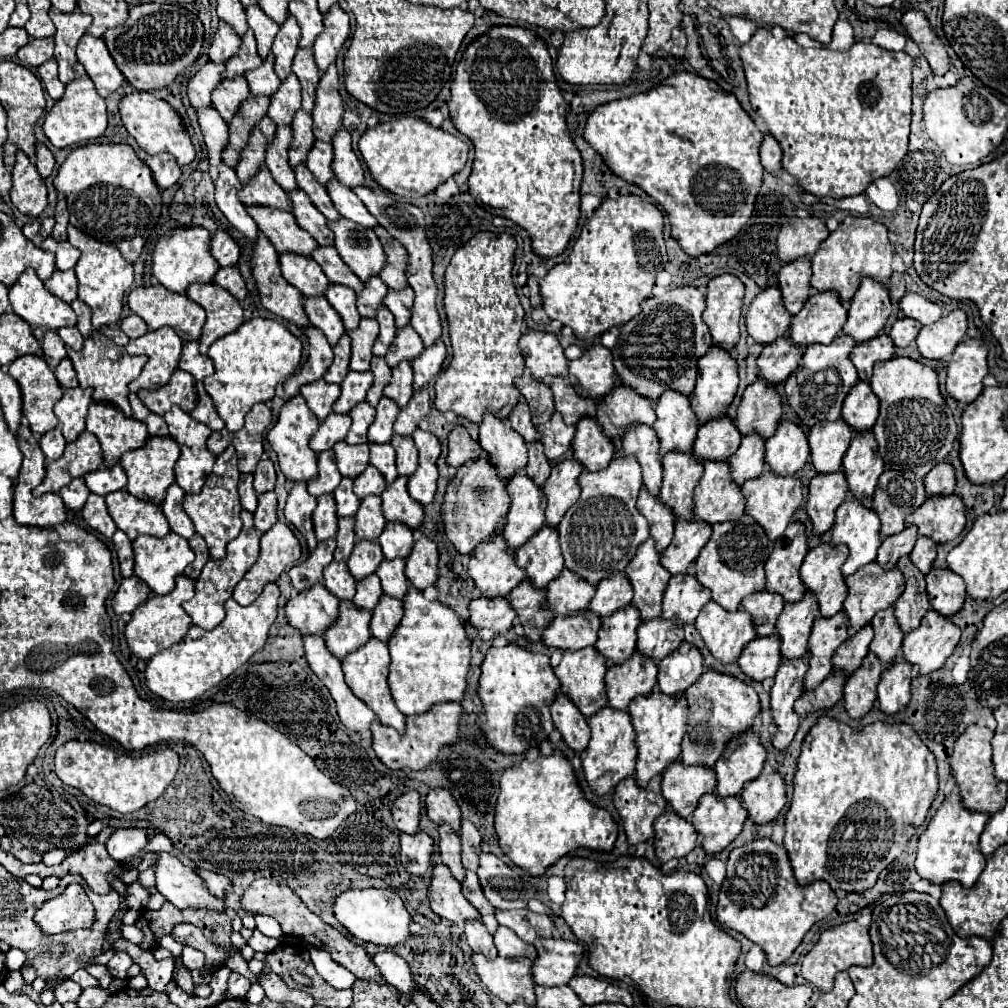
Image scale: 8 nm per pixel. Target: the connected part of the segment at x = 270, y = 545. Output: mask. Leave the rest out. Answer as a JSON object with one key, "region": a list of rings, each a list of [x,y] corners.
{"region":[[[277,521],[269,531],[261,535],[261,555],[259,561],[245,573],[233,591],[233,599],[241,605],[253,603],[263,587],[271,581],[277,581],[285,567],[291,567],[301,557],[299,539],[293,531]]]}

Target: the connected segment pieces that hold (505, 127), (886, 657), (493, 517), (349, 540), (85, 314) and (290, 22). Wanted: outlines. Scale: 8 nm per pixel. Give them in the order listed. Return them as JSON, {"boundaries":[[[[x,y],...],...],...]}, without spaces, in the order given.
{"boundaries":[[[[493,25],[465,49],[451,83],[449,117],[457,131],[471,137],[475,147],[469,193],[479,205],[491,207],[495,215],[521,225],[533,239],[533,251],[541,257],[563,253],[579,219],[579,181],[575,177],[575,165],[579,165],[581,179],[583,163],[577,145],[569,135],[565,115],[567,103],[555,81],[551,55],[545,41],[531,29]]],[[[881,609],[871,623],[875,629],[875,637],[869,645],[869,651],[873,651],[883,665],[889,665],[889,661],[899,655],[899,647],[903,641],[903,631],[895,619],[895,609]]],[[[487,453],[481,457],[463,463],[457,469],[457,475],[451,479],[447,493],[445,493],[445,503],[443,503],[443,523],[445,523],[445,533],[447,539],[455,545],[455,549],[463,555],[473,553],[473,549],[489,539],[495,531],[501,531],[505,525],[505,517],[509,513],[509,493],[507,493],[507,483],[509,479],[499,477],[497,467],[491,463]]],[[[343,517],[339,519],[339,531],[337,531],[337,549],[335,549],[335,561],[347,561],[353,547],[355,547],[355,519]]],[[[75,299],[71,303],[71,307],[77,313],[77,329],[81,331],[83,337],[89,337],[89,333],[91,333],[91,309],[89,309],[89,305],[83,303],[81,299]]],[[[289,15],[285,19],[285,25],[281,25],[281,31],[275,37],[273,43],[273,53],[275,53],[275,73],[281,81],[285,81],[293,71],[293,59],[299,49],[299,39],[301,39],[301,29],[299,23]]]]}

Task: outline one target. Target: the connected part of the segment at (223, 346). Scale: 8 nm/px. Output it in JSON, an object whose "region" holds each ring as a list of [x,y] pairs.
{"region":[[[261,317],[245,321],[237,331],[221,337],[209,347],[209,357],[215,363],[215,373],[205,377],[203,383],[229,431],[235,433],[243,427],[243,417],[255,403],[273,399],[277,383],[289,377],[301,363],[301,353],[301,341],[289,333],[285,325]]]}

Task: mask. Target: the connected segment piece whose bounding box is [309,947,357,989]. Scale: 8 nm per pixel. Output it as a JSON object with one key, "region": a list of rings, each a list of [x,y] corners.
{"region":[[[313,947],[309,949],[309,953],[311,953],[311,961],[313,961],[317,973],[319,973],[329,985],[333,985],[335,989],[349,989],[349,987],[355,983],[357,977],[355,977],[349,969],[345,969],[345,967],[339,965],[337,961],[333,961],[333,959],[329,957],[329,953],[319,951],[319,949],[313,949]]]}

